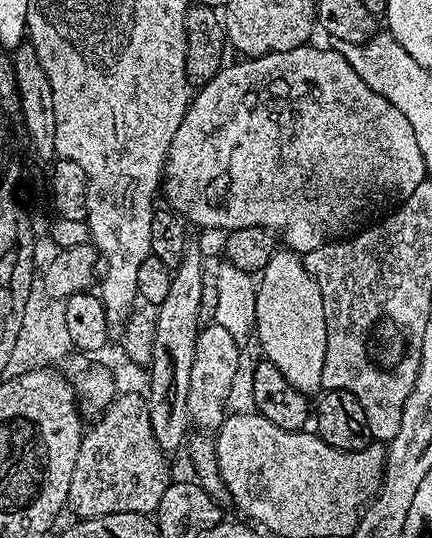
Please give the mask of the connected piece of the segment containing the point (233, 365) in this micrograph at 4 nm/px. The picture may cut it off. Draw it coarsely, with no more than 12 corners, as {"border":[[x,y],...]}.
{"border":[[206,324],[198,333],[189,416],[221,428],[242,346]]}

